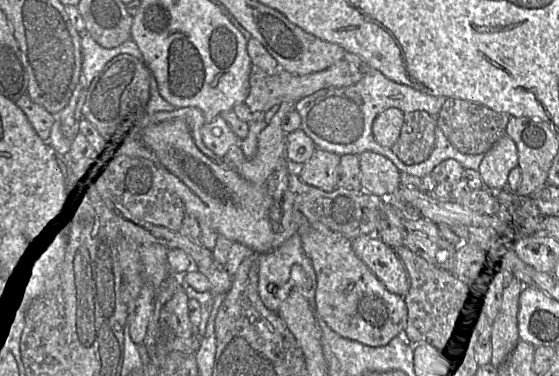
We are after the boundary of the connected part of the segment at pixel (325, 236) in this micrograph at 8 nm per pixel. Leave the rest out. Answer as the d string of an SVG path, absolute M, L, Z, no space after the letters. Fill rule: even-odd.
M306 222L297 233L300 235L303 251L311 260L316 274L313 306L317 317L323 319L339 335L372 347L384 346L396 336L403 335L408 317L408 309L403 296L391 293L385 288L355 254L352 240L323 225L309 222Z

